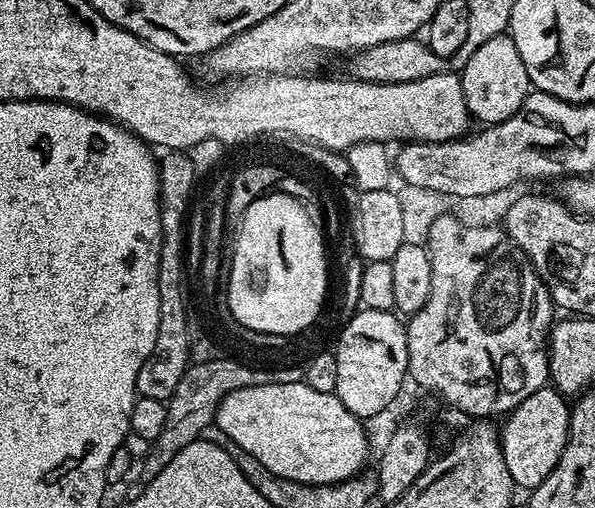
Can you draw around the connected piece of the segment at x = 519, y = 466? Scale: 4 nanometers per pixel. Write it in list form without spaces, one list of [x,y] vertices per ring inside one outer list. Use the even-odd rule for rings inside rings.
[[[546,385],[540,387],[535,393],[531,393],[531,397],[527,397],[527,401],[520,403],[514,411],[508,412],[509,439],[508,435],[502,438],[501,449],[507,453],[509,472],[518,488],[538,487],[547,477],[550,464],[545,463],[543,456],[537,455],[537,450],[546,451],[550,457],[556,456],[560,452],[561,447],[567,441],[570,410],[571,407],[566,396],[562,395],[556,387]],[[540,419],[541,431],[537,428],[537,422]]]

